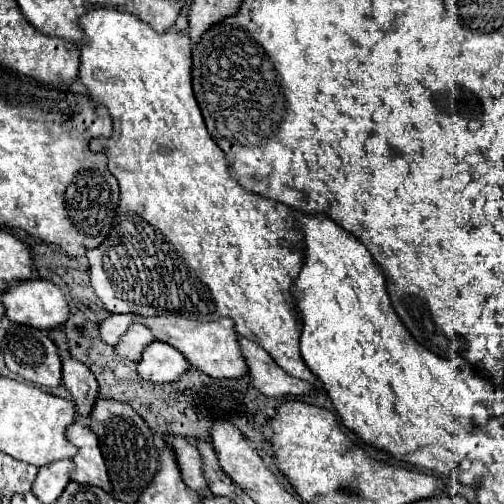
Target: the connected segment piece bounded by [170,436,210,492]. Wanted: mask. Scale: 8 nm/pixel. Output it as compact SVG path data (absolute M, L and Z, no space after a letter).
M172 436L170 444L176 450L178 466L180 466L180 472L182 472L182 478L184 478L186 486L190 486L196 492L208 490L210 486L208 486L208 482L204 478L202 456L200 456L196 444L192 444L192 442L188 442L186 438L180 438L180 436Z

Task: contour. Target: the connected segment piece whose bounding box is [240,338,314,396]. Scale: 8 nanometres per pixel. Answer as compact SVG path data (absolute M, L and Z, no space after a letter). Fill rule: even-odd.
M240 338L242 354L250 368L250 382L256 390L260 390L266 396L302 396L310 394L314 386L306 380L298 380L290 374L286 374L272 356L256 342L248 338Z

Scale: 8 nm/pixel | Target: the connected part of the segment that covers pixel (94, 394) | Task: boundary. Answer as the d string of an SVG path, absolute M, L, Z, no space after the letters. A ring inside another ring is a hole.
M62 358L62 382L72 394L72 402L80 416L88 416L98 400L98 384L90 368L74 358Z

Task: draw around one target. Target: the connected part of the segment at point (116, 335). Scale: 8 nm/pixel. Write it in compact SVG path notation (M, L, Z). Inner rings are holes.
M112 314L100 324L100 336L104 342L116 346L120 344L120 338L126 334L128 326L134 322L132 314Z

